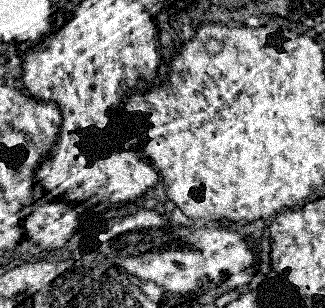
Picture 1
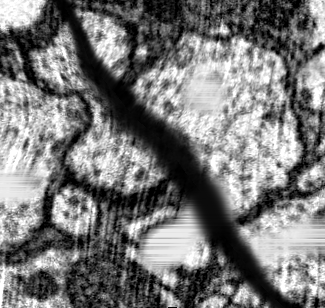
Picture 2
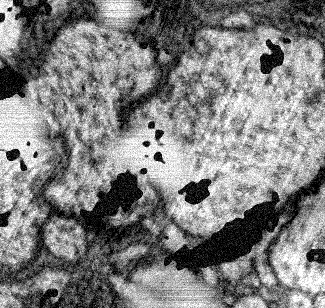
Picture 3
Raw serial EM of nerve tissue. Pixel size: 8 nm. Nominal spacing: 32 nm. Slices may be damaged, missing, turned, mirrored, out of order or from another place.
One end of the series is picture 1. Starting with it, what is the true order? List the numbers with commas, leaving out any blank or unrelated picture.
1, 2, 3

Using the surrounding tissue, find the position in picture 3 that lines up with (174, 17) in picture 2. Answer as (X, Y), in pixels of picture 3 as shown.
(186, 18)

